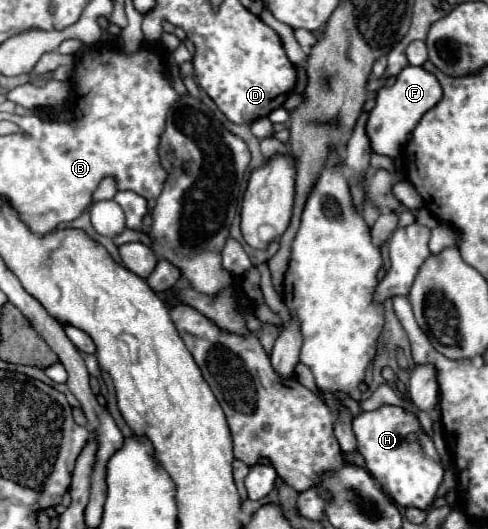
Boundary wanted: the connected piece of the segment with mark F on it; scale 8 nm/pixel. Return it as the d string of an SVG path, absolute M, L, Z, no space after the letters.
M405 67L391 87L381 87L377 91L375 107L369 111L369 119L365 125L367 137L371 141L371 149L379 155L397 157L407 143L409 133L421 121L421 117L433 109L441 101L441 85L435 75L427 73L423 67Z

